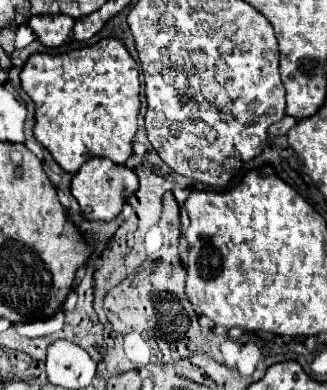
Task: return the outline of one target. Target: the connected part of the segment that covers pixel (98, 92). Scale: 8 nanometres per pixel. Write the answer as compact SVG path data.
M102 39L96 45L60 55L30 55L20 73L20 81L22 89L36 105L36 121L32 127L34 137L52 153L52 157L64 171L74 175L80 165L92 157L106 157L116 165L124 165L132 155L132 139L136 135L136 119L140 111L140 79L138 65L122 41Z

